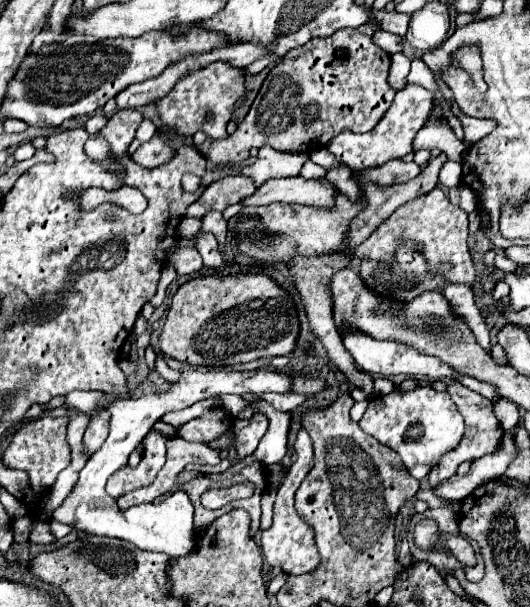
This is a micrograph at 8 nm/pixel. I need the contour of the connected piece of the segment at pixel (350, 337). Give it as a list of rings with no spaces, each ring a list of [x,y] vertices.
[[[344,326],[340,330],[342,334],[342,344],[344,348],[352,354],[356,366],[362,370],[362,372],[368,372],[368,374],[376,374],[376,376],[392,376],[392,374],[406,374],[406,376],[428,376],[432,380],[440,380],[440,378],[454,378],[458,380],[460,384],[464,384],[466,388],[486,396],[488,400],[496,402],[500,400],[500,392],[496,390],[494,384],[488,384],[488,382],[480,382],[468,374],[460,374],[456,372],[452,366],[448,366],[446,362],[442,362],[440,358],[436,356],[428,356],[428,354],[422,354],[420,350],[416,348],[408,348],[406,344],[400,344],[400,342],[392,342],[392,340],[376,340],[364,332],[360,332],[358,328],[352,328],[352,326]]]

